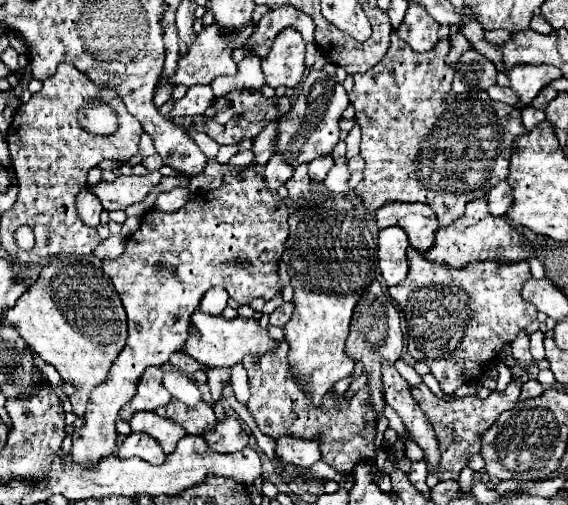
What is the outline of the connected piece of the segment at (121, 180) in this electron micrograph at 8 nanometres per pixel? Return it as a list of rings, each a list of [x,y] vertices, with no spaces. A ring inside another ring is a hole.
[[[160,171],[148,173],[146,177],[120,175],[112,183],[100,181],[98,185],[92,187],[92,191],[100,199],[100,203],[106,211],[120,211],[120,209],[124,211],[128,205],[144,201],[148,197],[148,193],[160,185],[160,181],[162,181]]]

